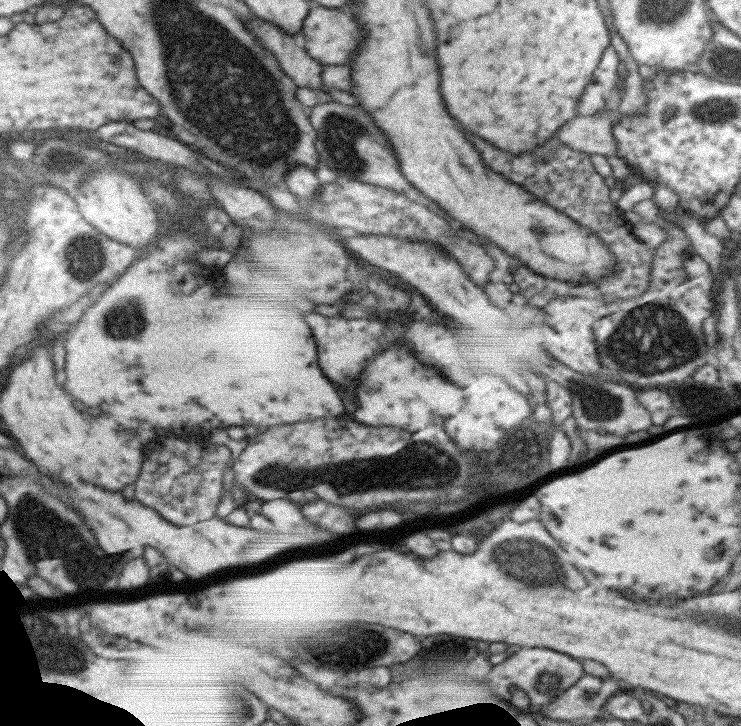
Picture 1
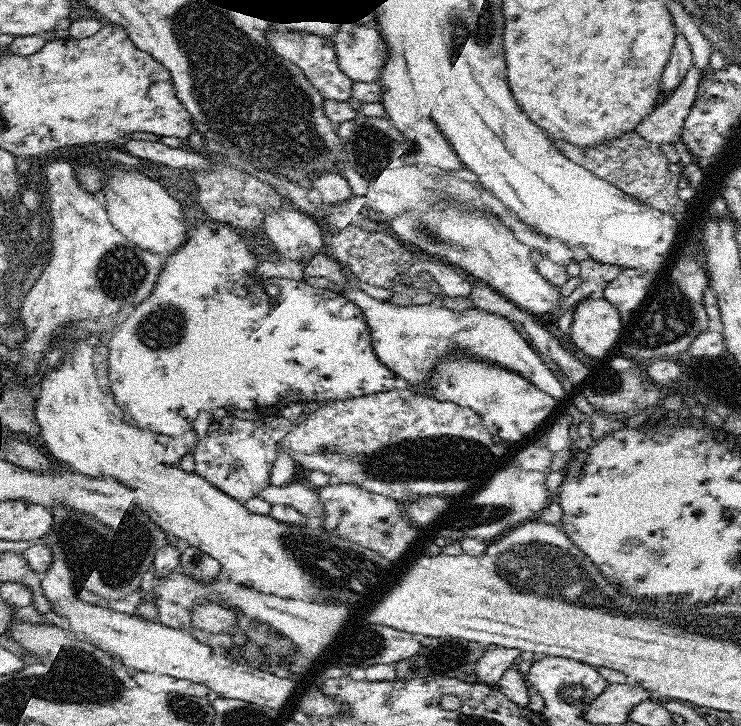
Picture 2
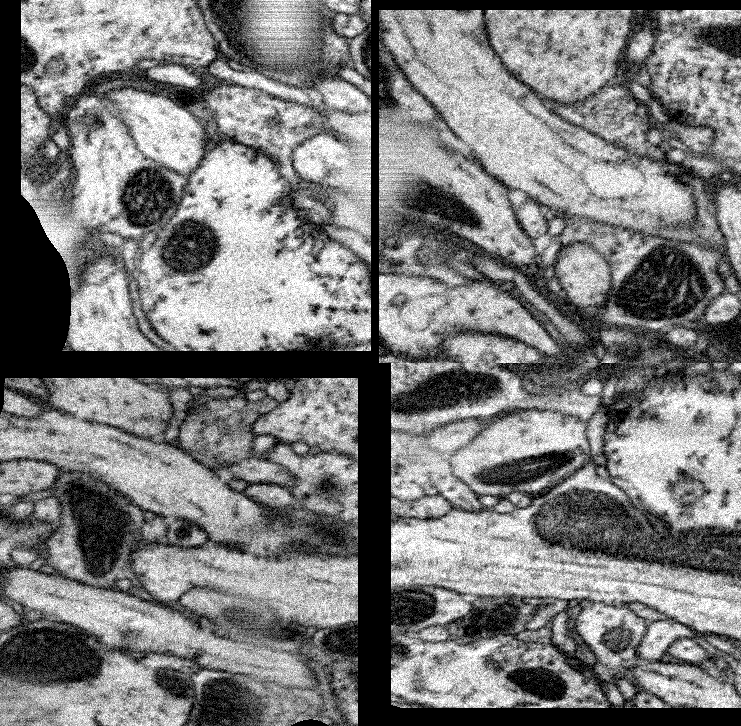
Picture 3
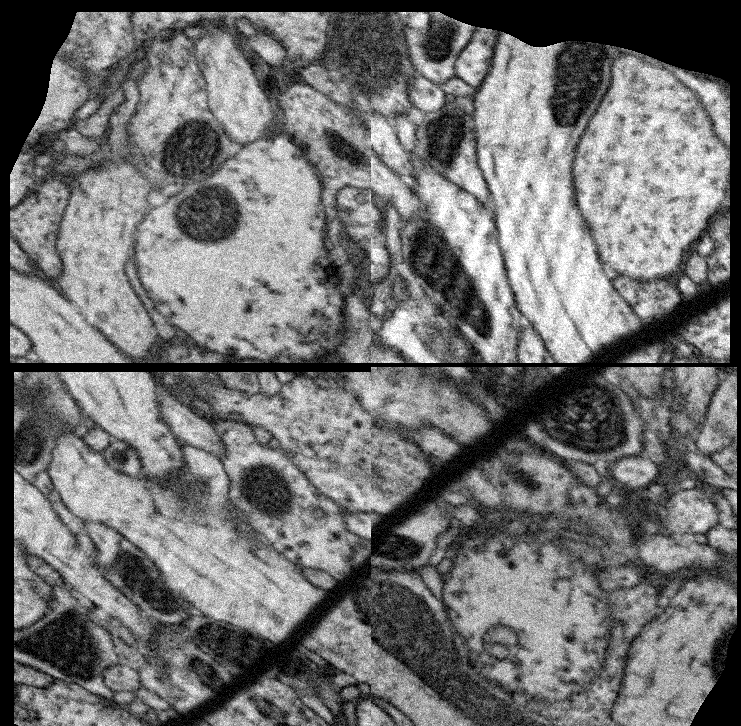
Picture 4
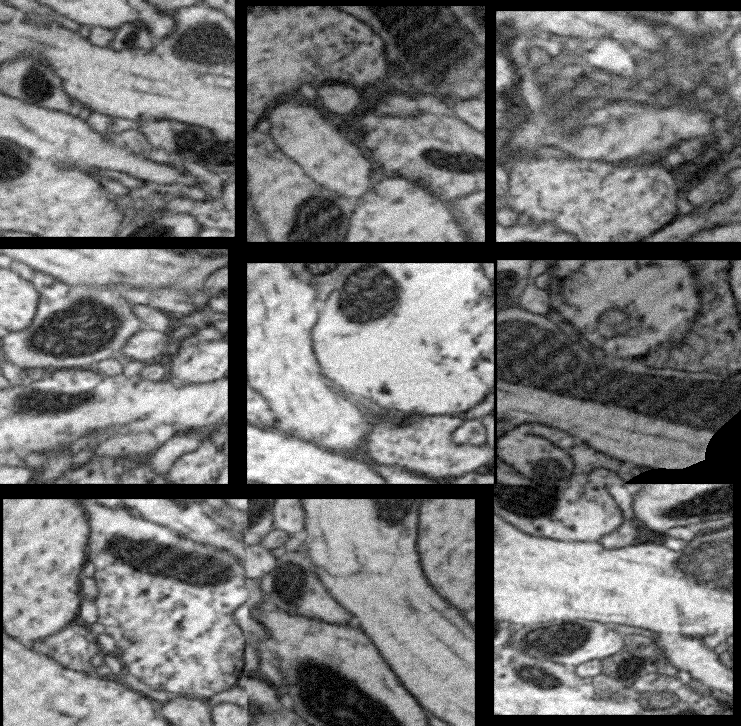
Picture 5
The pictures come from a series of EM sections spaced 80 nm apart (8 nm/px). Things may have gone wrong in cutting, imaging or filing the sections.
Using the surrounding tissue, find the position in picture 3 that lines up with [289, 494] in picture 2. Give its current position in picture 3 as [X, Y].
[273, 469]

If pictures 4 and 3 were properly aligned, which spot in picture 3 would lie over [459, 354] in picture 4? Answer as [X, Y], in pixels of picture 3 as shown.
[467, 256]

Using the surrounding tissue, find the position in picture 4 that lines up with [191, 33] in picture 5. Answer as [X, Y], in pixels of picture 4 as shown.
[183, 473]

